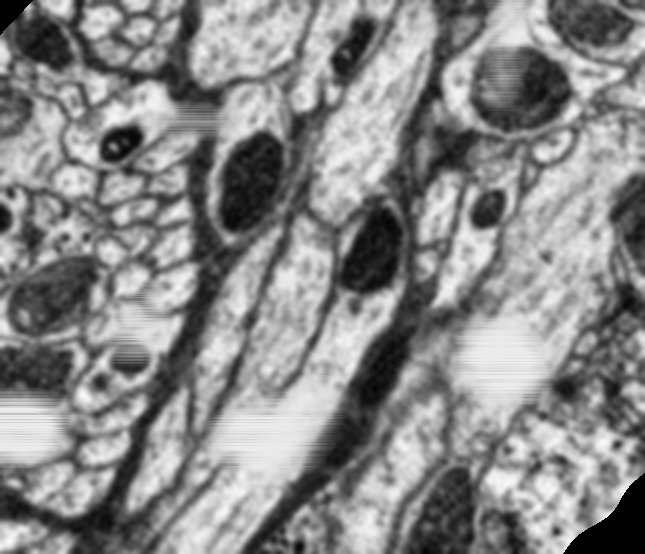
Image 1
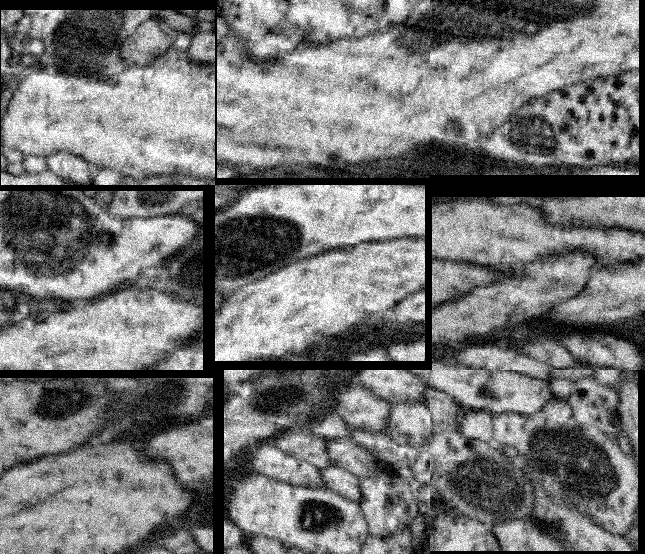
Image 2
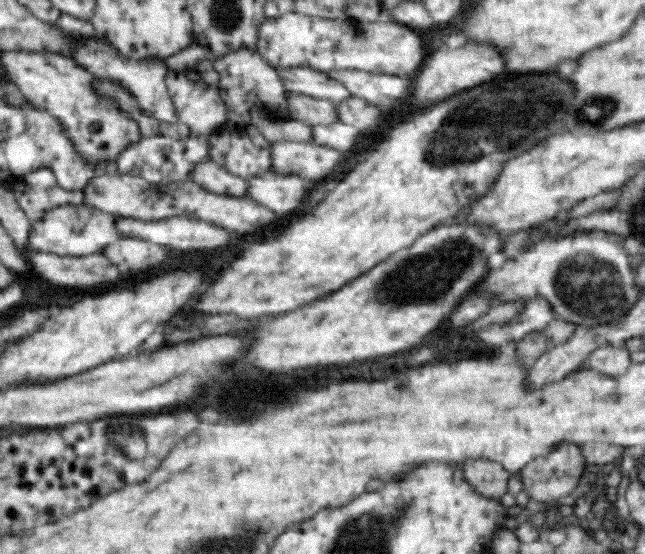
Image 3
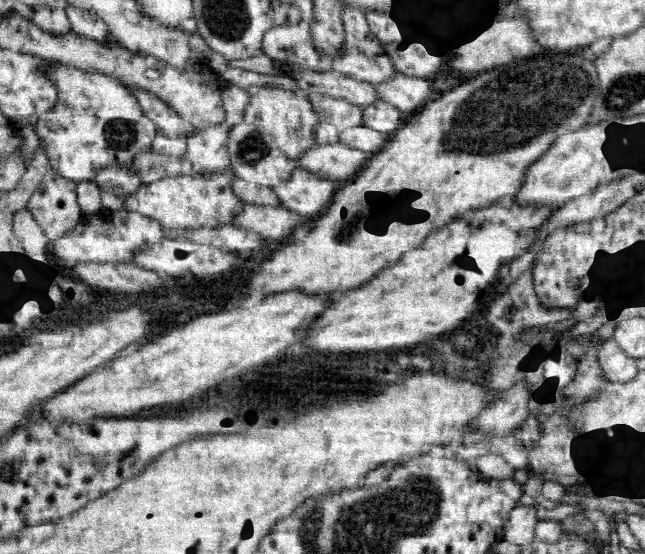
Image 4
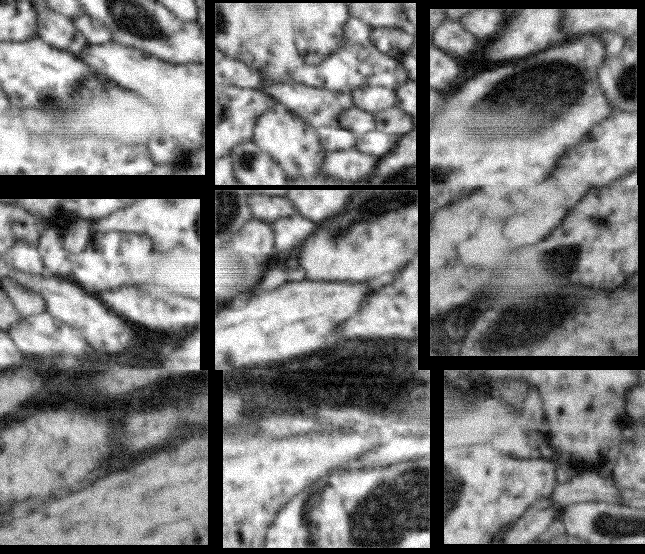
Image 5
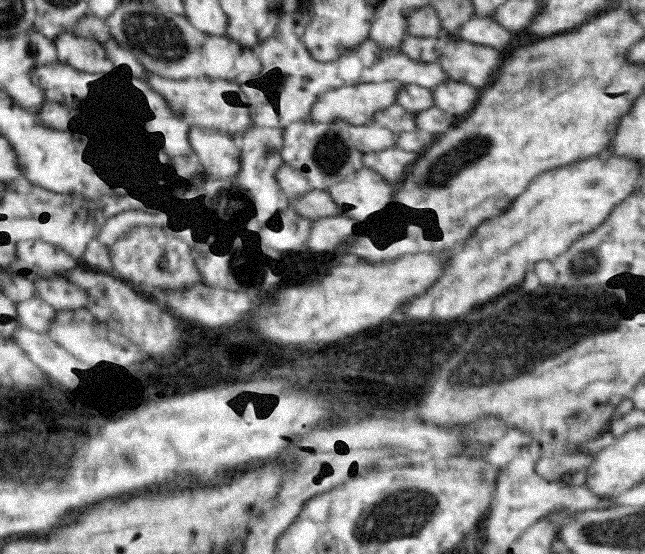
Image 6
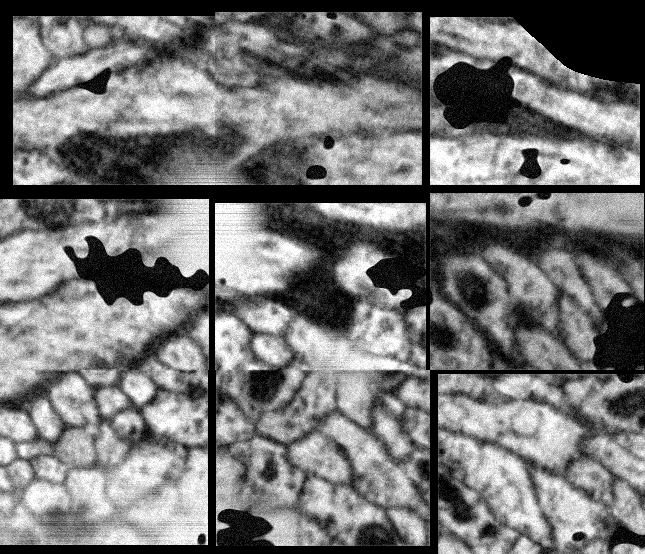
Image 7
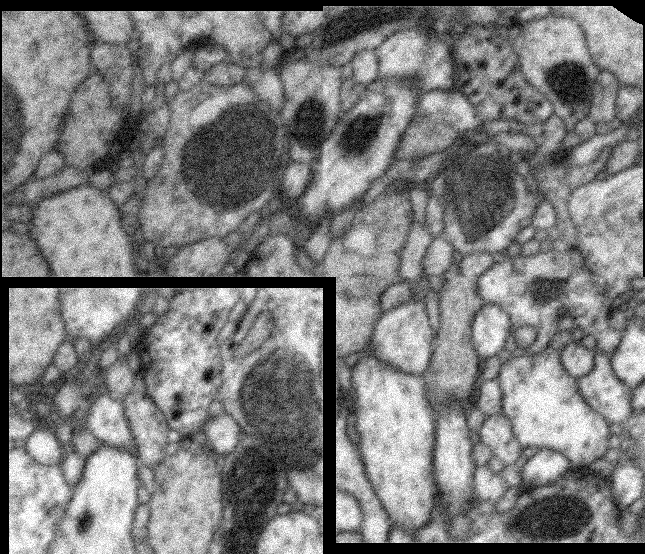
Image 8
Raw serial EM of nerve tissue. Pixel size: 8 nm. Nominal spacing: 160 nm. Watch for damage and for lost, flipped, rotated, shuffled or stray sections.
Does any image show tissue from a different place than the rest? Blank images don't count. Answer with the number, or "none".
8

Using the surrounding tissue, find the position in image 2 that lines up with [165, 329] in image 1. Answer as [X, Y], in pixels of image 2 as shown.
[447, 374]

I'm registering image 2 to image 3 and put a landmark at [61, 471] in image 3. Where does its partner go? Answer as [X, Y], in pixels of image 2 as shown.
[605, 116]

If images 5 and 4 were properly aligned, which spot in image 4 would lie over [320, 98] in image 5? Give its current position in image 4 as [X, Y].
[334, 95]

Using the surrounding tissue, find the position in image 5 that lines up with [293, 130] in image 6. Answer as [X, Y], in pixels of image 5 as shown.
[279, 133]

